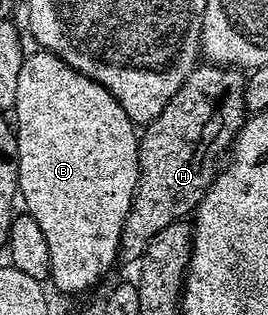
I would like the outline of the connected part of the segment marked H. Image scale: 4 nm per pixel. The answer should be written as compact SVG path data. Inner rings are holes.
M207 62L199 63L165 106L160 116L147 123L138 144L138 193L124 220L122 239L118 245L118 257L123 263L125 261L131 264L137 263L148 248L148 244L152 244L152 236L156 236L156 232L168 228L168 224L183 221L198 209L203 196L210 191L210 186L214 182L216 173L214 161L223 153L219 146L201 146L200 141L212 134L214 124L224 122L222 120L224 110L226 110L226 120L238 118L238 108L240 104L244 104L244 86L245 75L239 69Z

